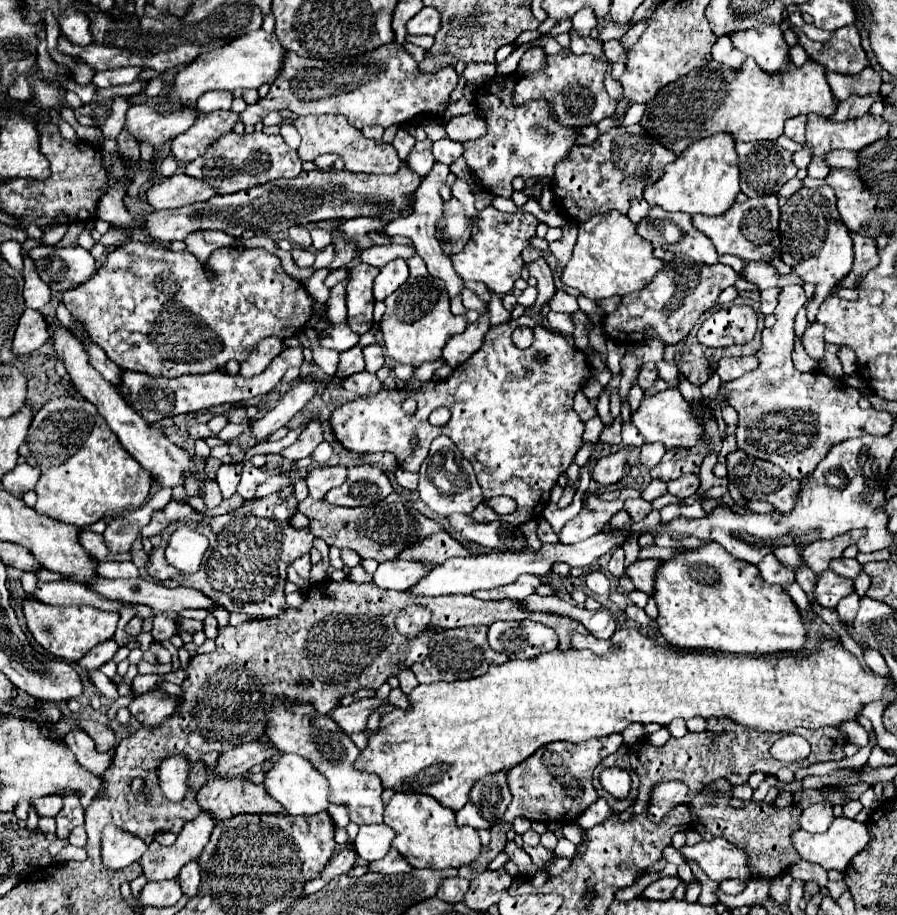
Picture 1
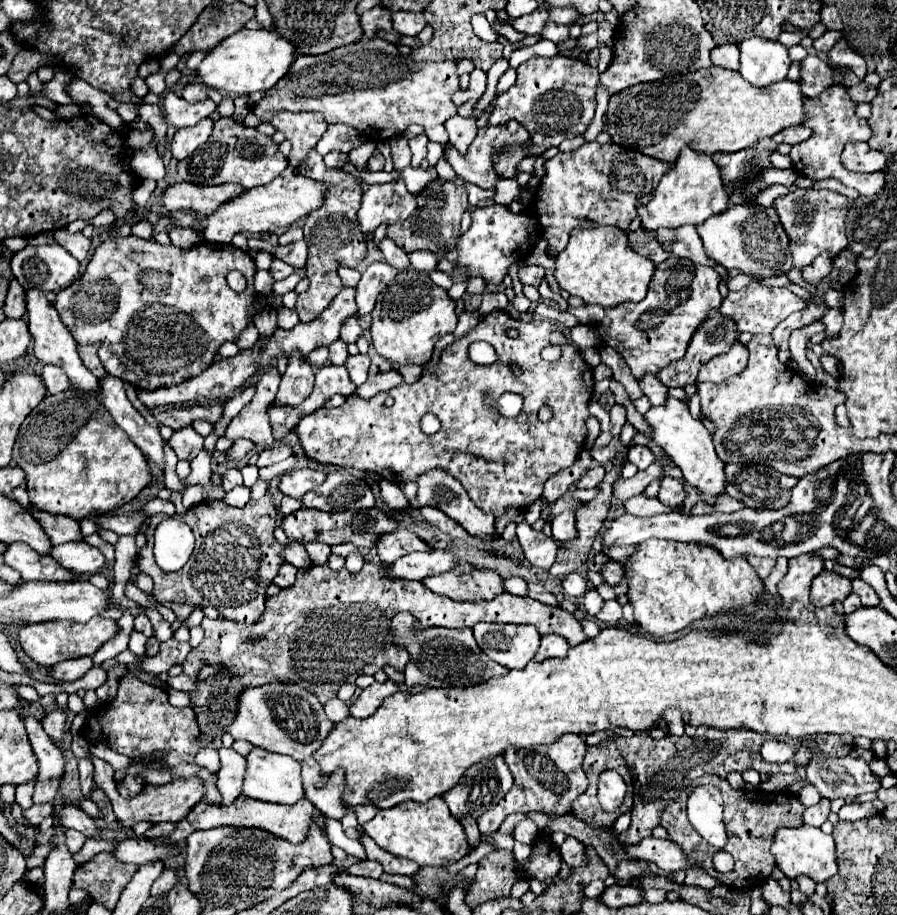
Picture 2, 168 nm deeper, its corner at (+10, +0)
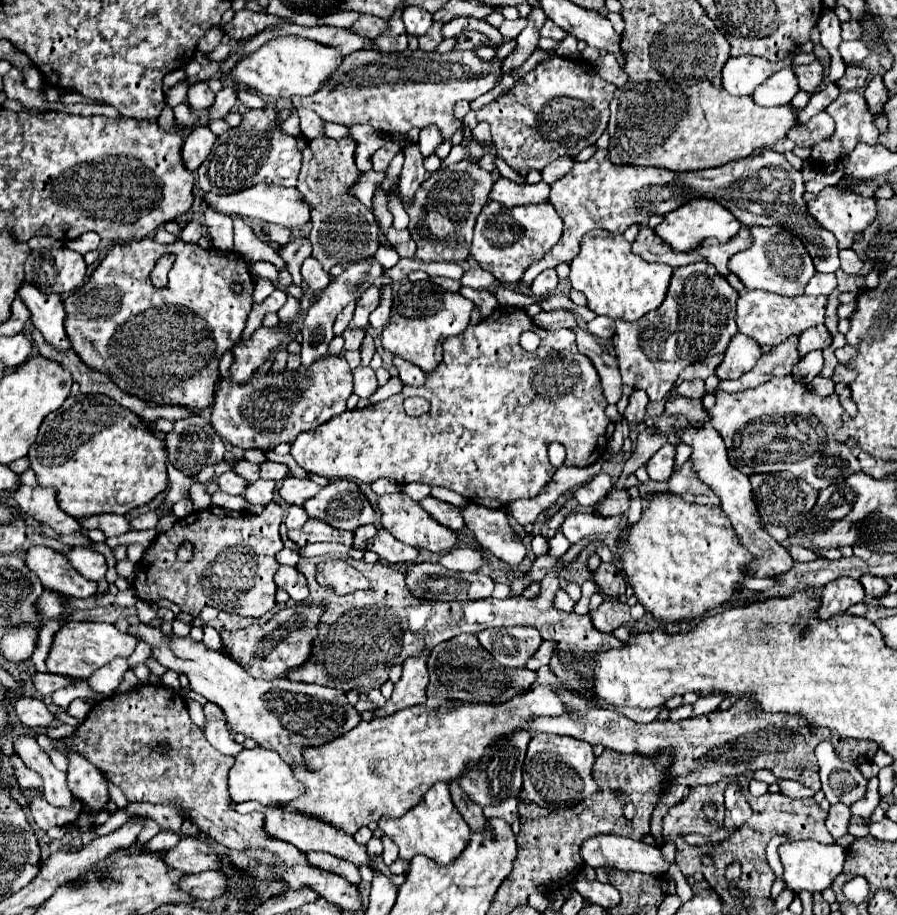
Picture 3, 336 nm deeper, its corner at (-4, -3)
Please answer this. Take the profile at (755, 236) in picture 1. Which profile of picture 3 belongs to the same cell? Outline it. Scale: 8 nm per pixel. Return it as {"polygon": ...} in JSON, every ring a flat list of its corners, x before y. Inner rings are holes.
{"polygon":[[755,225,749,231,751,231,751,247,739,251,729,259,729,271,735,273,747,289,765,289,787,297,803,295,805,285,815,275,815,265,801,239,797,239,797,235,789,233,785,227,779,225,773,227]]}

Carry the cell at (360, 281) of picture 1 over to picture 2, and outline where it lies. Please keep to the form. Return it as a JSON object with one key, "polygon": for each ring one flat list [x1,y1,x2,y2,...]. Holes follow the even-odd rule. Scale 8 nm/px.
{"polygon":[[351,318,351,320,347,320,347,322,343,324,343,328,341,328,341,340,343,340,345,344,355,344,355,342,359,340,361,332,363,332,363,330,359,328,357,318]]}

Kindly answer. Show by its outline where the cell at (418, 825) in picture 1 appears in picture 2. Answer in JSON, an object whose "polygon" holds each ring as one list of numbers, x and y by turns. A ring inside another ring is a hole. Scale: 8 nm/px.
{"polygon":[[435,796,425,804,405,802,397,804,395,808,377,810,375,818,363,824,363,832,367,832,379,848,395,856,415,860,419,866,449,866,469,852,467,836,461,824,449,816,449,808,445,808,441,796]]}

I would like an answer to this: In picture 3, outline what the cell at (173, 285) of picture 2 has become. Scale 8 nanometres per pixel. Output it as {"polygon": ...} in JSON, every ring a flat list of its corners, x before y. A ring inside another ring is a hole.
{"polygon":[[153,239,129,241,121,245,117,243,93,271,91,279,65,299,67,335,83,363,109,375,123,391,143,401,155,401,159,405,183,405,191,411,201,411,213,403,221,355,227,349,235,347,245,329,247,317,253,307,253,289,255,283,249,273,249,261,235,251,221,251,215,247,205,249,197,243,189,245,183,241,175,241,173,245,159,245],[163,253,175,253,177,259,173,263,173,269,169,271,167,287,157,289,151,283,149,273],[233,285,241,285,243,291,235,293],[105,319,113,321,113,331,117,331,119,327,129,329,125,333,127,339,117,341,119,345,115,343,105,347,105,343,99,341,99,323]]}

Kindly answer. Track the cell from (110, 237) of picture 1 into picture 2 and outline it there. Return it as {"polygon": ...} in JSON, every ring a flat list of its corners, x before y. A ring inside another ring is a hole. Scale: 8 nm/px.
{"polygon":[[147,220,139,221,132,226,131,234,143,239,151,239,153,237,153,225]]}

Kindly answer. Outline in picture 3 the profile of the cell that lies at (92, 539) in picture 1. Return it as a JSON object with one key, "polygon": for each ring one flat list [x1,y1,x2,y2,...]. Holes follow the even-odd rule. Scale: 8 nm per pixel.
{"polygon":[[21,485,19,491,15,493,15,501,27,515,31,515,39,523,51,527,57,535,71,535,71,533,83,531,83,527,77,519,73,519,71,515,67,515,65,511,61,511,57,507,55,489,51,489,51,487]]}

